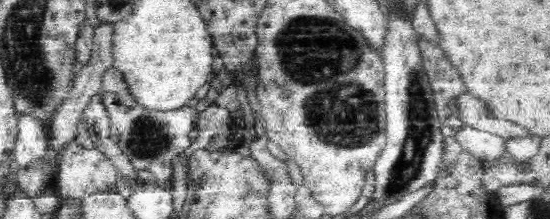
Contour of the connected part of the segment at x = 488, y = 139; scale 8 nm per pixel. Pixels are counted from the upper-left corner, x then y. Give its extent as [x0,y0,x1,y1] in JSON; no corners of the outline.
[454,126,505,161]

